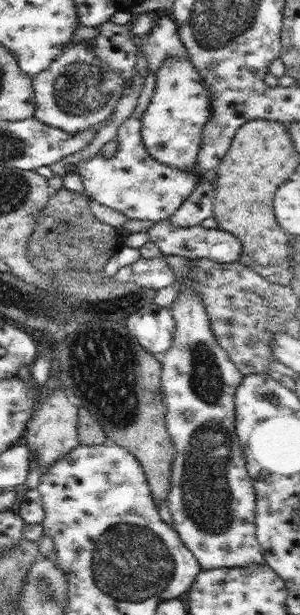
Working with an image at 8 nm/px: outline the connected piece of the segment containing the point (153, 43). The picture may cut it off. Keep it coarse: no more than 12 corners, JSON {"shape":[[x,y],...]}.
{"shape":[[169,16],[153,18],[149,34],[139,40],[148,69],[157,74],[167,57],[188,50]]}

